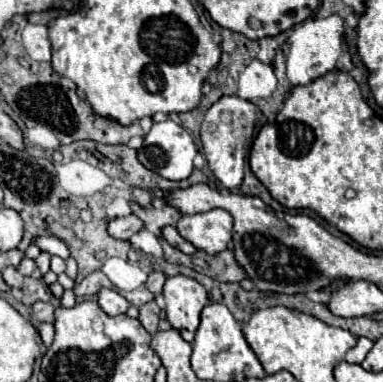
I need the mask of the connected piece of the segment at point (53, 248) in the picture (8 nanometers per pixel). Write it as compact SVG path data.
M51 235L49 237L35 237L35 243L43 251L47 251L51 255L59 255L63 261L69 259L69 247L61 239L57 239L57 237L51 237Z

